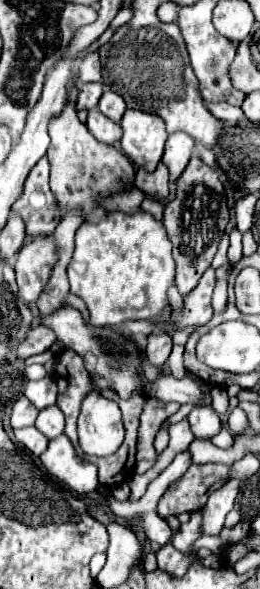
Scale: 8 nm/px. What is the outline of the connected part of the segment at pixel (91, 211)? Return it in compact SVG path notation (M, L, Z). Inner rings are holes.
M71 89L71 97L63 113L53 117L49 123L51 145L47 157L51 161L51 191L55 193L59 209L63 213L71 209L81 209L85 213L85 219L93 223L105 215L105 209L95 205L97 195L111 195L115 191L127 189L135 177L135 171L131 161L119 149L115 149L113 145L103 145L101 141L95 141L95 137L91 137L87 125L77 119L75 99L77 91Z

